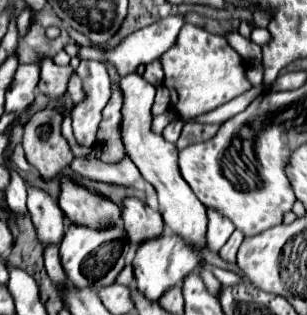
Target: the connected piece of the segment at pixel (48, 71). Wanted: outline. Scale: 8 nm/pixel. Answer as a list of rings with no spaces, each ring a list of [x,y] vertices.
[[[45,58],[39,62],[41,64],[41,80],[39,80],[39,90],[47,98],[59,98],[67,92],[67,84],[71,74],[75,72],[71,66],[57,66],[53,60]]]

